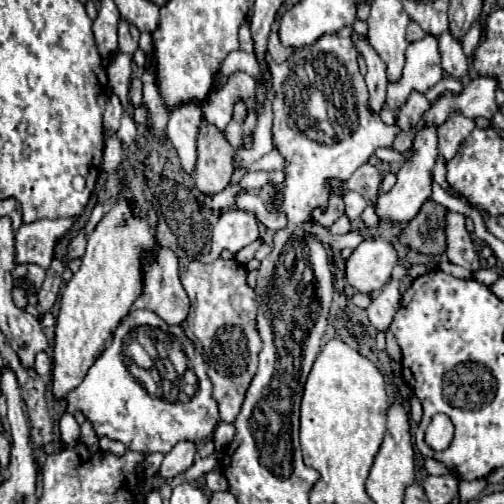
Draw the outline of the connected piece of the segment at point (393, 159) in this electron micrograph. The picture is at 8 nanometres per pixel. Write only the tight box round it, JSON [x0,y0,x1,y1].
[375,148,413,164]

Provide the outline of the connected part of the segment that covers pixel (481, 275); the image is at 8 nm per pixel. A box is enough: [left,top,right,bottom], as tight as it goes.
[472,268,498,286]

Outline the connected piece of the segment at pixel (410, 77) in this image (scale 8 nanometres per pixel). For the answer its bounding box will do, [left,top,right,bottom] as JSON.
[386,34,442,108]

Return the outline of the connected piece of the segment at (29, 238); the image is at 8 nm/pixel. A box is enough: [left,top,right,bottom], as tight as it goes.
[16,218,74,268]

